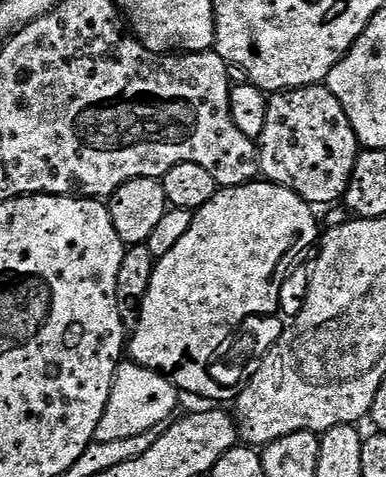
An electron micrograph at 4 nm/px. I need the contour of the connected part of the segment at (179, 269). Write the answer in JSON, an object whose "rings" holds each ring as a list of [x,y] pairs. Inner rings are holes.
{"rings":[[[256,180],[246,182],[244,186],[228,186],[216,189],[215,195],[200,210],[194,211],[195,219],[193,220],[193,224],[189,224],[189,232],[185,232],[185,236],[181,236],[181,241],[169,252],[165,252],[163,258],[156,261],[153,280],[149,280],[149,292],[145,296],[143,306],[139,310],[139,321],[134,323],[132,330],[135,331],[132,334],[130,331],[129,334],[130,361],[138,363],[139,366],[145,366],[150,370],[157,370],[161,374],[166,374],[184,395],[196,394],[199,398],[212,398],[215,401],[212,403],[215,404],[226,403],[228,401],[227,394],[221,392],[217,384],[211,382],[208,374],[204,373],[204,363],[208,355],[212,354],[212,350],[215,350],[216,345],[227,335],[227,332],[234,328],[233,323],[243,320],[244,315],[251,315],[252,312],[256,311],[280,309],[281,302],[279,302],[279,297],[283,294],[283,281],[287,278],[287,269],[311,245],[314,247],[320,241],[321,229],[319,230],[319,222],[315,219],[314,212],[316,213],[312,203],[306,202],[301,195],[293,192],[288,186],[278,186],[275,182]]]}

